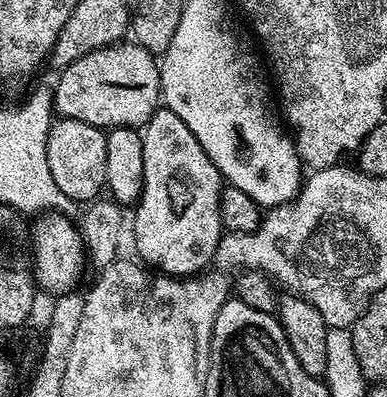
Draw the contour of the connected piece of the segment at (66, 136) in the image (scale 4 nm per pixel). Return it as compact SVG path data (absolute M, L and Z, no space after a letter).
M59 117L50 123L48 132L48 169L52 172L52 180L56 180L56 188L68 196L71 203L89 204L103 193L106 185L106 147L105 129L84 124L84 120L72 120Z

